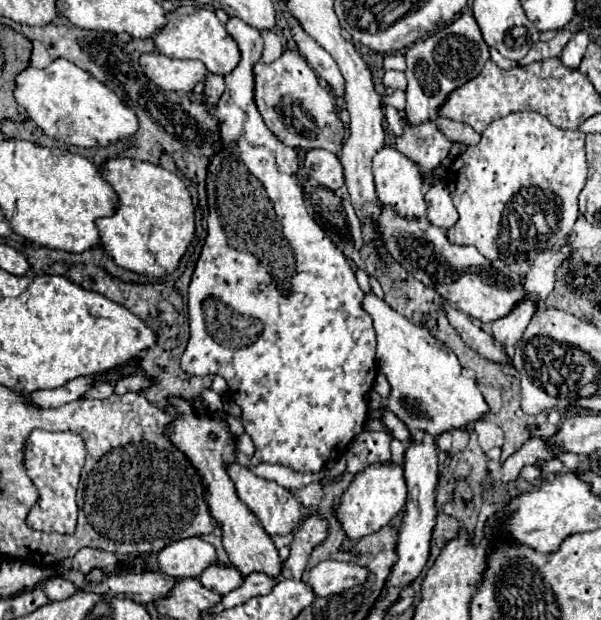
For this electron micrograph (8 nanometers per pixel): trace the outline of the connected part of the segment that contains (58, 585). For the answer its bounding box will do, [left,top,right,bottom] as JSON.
[44,575,76,601]

